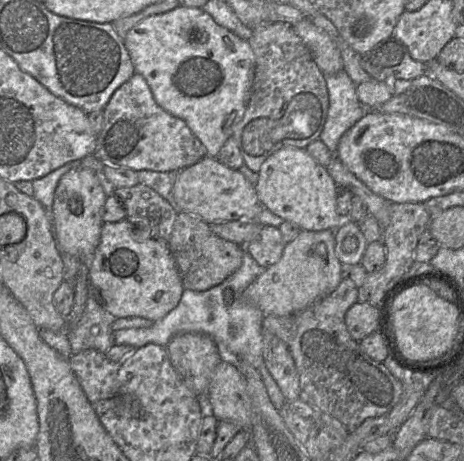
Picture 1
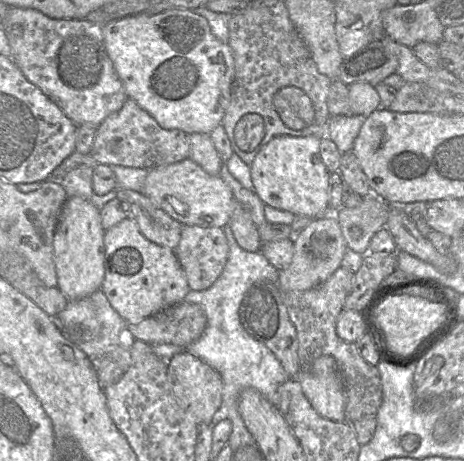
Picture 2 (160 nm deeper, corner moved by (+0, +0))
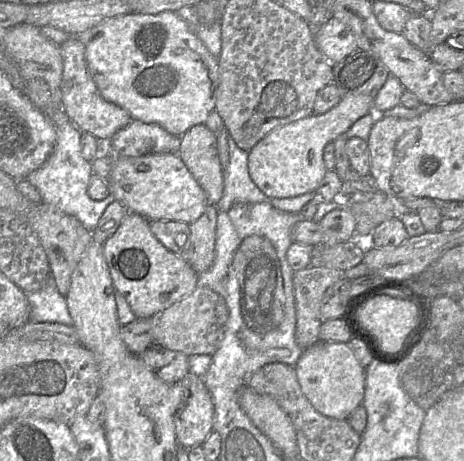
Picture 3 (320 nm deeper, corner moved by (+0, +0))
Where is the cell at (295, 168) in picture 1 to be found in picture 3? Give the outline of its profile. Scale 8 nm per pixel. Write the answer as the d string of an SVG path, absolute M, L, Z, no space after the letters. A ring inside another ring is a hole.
M366 94L344 95L342 100L324 114L312 114L308 117L281 125L269 132L249 152L249 175L257 187L269 198L290 198L318 189L327 168L324 162L324 148L329 142L334 142L358 119L373 109L374 98Z

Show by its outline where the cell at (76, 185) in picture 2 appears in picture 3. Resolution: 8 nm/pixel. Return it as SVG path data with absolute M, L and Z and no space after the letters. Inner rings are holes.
M45 110L45 115L55 126L56 146L46 162L30 173L26 180L39 191L42 202L53 205L64 213L74 216L85 228L92 232L107 206L116 199L111 193L101 201L92 200L88 196L87 188L93 170L92 163L85 160L81 154L82 132L62 110Z

